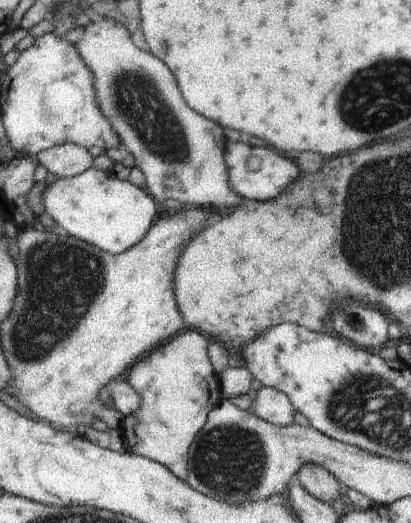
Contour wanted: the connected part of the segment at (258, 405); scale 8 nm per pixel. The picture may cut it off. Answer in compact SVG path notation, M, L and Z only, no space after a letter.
M263 386L253 400L251 411L259 418L277 426L294 423L295 407L290 398L276 388Z

